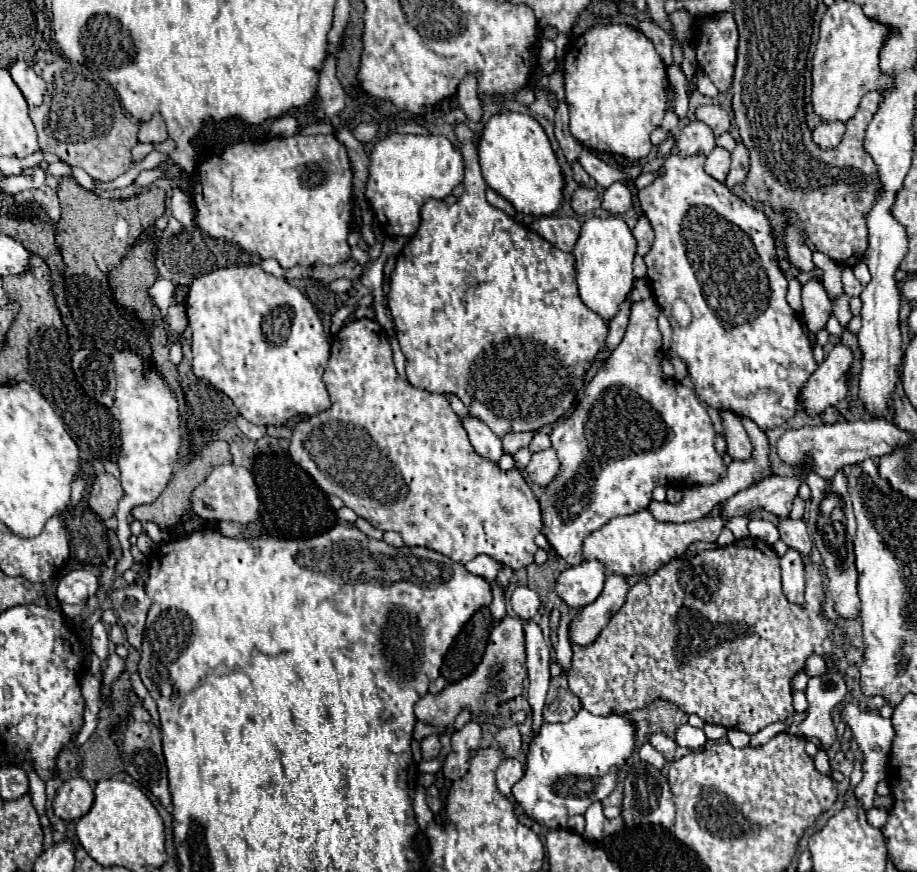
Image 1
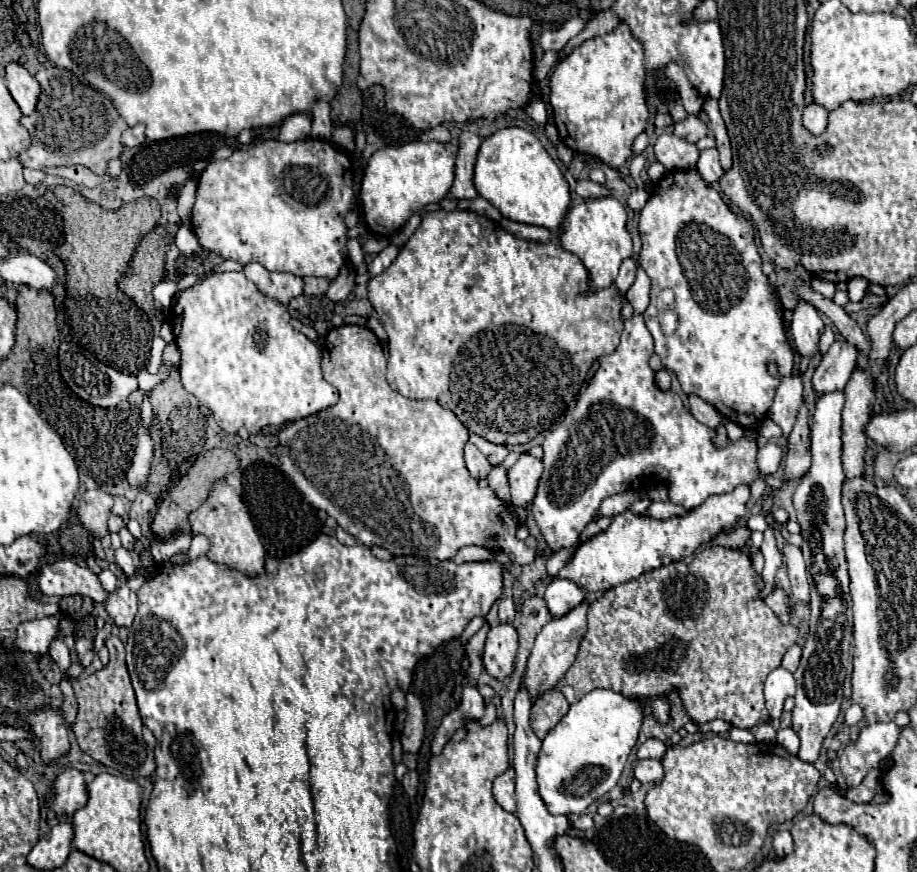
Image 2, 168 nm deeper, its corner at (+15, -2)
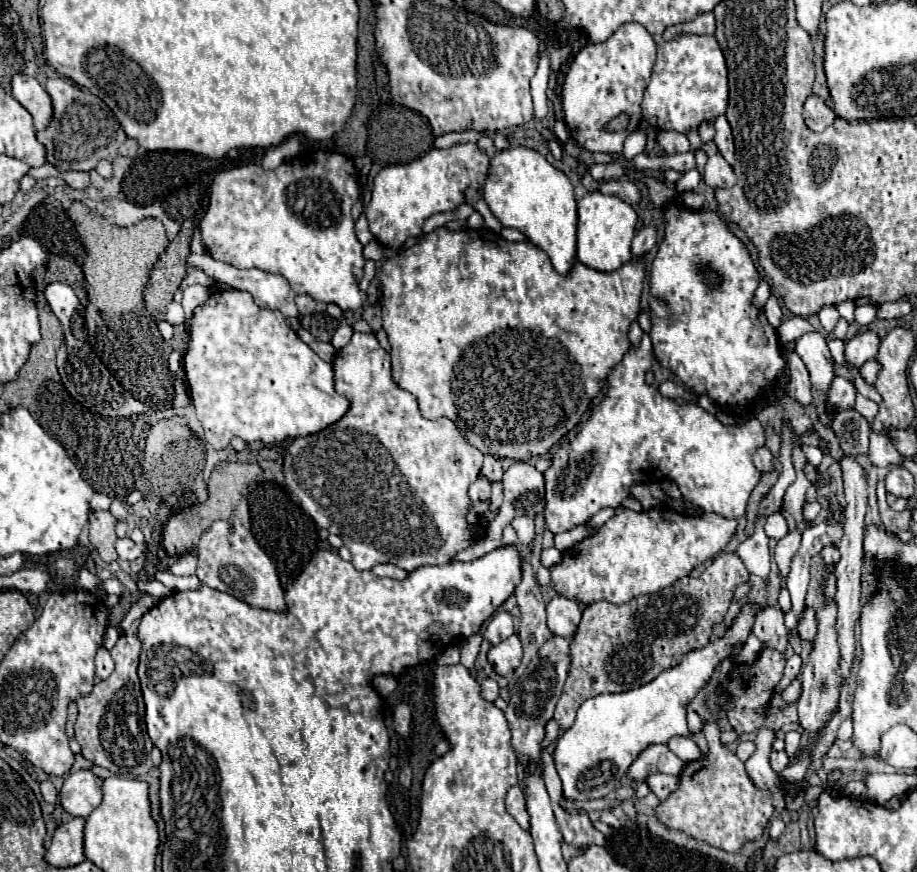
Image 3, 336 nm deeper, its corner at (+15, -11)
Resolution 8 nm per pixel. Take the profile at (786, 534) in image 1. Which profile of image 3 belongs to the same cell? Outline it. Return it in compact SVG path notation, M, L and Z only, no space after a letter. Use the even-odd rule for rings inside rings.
M805 609L805 613L803 613L803 619L799 621L799 637L801 637L803 641L809 641L809 643L813 643L815 635L817 635L815 611L813 611L813 609Z

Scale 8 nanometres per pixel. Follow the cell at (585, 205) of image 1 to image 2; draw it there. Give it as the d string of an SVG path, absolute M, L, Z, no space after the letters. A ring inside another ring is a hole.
M581 180L581 182L577 182L577 186L575 186L575 194L577 194L579 198L583 198L583 200L599 198L599 196L603 196L605 192L607 192L605 186L595 184L595 182L591 182L591 180Z

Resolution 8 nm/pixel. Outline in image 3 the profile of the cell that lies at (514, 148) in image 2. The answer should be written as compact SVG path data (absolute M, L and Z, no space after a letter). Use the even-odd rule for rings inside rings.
M509 147L497 153L491 159L489 175L483 185L483 199L493 211L493 215L503 223L503 227L513 227L521 231L531 243L541 247L549 257L559 275L567 275L569 269L575 265L575 229L577 229L577 203L573 195L573 185L567 175L555 169L541 153L525 147Z

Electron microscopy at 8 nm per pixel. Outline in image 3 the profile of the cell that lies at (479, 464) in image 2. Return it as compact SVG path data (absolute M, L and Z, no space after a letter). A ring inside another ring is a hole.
M477 477L475 483L471 483L469 487L469 497L471 501L487 501L491 495L491 483L485 477Z

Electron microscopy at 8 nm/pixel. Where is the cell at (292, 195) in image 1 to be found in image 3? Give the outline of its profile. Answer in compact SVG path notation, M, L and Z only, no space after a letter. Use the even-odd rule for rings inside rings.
M317 151L309 157L301 157L301 159L295 159L291 163L283 163L279 165L277 169L273 171L265 171L261 165L245 165L245 167L237 167L237 169L229 169L229 171L221 171L215 179L213 179L213 185L211 185L211 201L209 201L209 209L205 213L205 217L201 219L201 235L203 235L203 243L209 251L209 255L217 261L223 261L223 263L229 263L237 269L251 269L251 267L257 267L257 269L263 269L263 271L271 271L271 273L279 273L283 275L293 291L297 295L309 295L313 297L315 301L323 301L323 303L335 303L339 305L343 311L351 309L359 309L365 301L367 301L367 295L359 289L359 283L361 283L361 277L363 277L363 265L365 265L365 257L363 257L363 245L359 243L357 235L355 235L355 221L351 217L351 207L353 203L359 199L359 185L357 185L357 179L355 179L355 167L353 167L353 161L341 153L327 153L327 151Z

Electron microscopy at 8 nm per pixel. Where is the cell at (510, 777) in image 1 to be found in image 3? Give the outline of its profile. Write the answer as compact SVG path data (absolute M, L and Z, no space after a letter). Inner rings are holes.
M519 785L511 787L507 793L507 811L515 817L515 821L527 831L529 829L529 813L525 811L525 793Z

